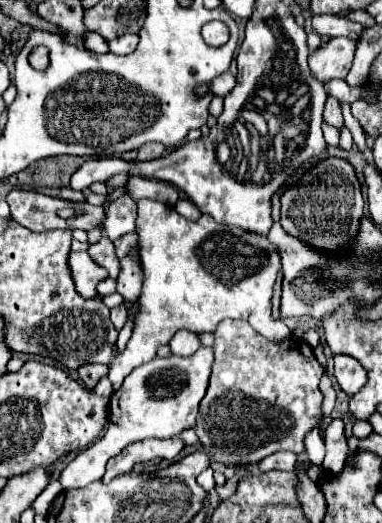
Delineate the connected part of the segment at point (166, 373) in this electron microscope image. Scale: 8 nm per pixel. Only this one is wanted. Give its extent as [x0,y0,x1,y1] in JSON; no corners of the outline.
[59,348,213,490]

